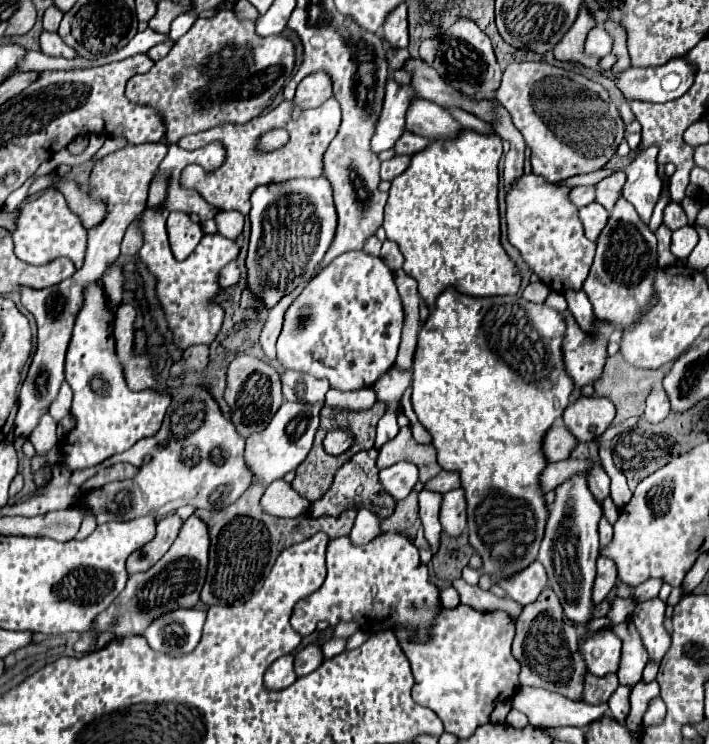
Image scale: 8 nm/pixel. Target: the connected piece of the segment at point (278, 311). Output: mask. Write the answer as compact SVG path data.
M305 282L299 284L291 294L283 296L283 298L279 300L279 304L277 304L277 306L271 310L271 314L269 314L269 320L267 320L267 324L265 324L263 332L261 332L261 338L259 338L259 344L263 346L263 350L265 350L265 354L267 354L269 360L275 360L275 342L277 342L277 336L279 336L279 332L281 332L281 328L283 328L285 312L287 312L287 308L293 304L293 300L299 296L299 292L301 292L303 288L305 288Z

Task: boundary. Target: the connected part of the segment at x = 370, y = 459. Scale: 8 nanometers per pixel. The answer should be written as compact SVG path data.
M371 448L371 450L357 452L349 462L345 462L339 468L329 492L311 506L311 516L339 516L345 508L351 508L351 506L369 508L379 518L389 516L395 510L395 500L383 490L383 486L379 482L379 468L375 464L377 462L377 454L379 452L375 448Z

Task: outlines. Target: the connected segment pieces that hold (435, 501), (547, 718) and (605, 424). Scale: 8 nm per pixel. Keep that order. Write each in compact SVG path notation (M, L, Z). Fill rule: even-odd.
M425 490L419 492L419 518L423 522L425 538L427 538L433 554L439 550L439 536L441 536L439 504L441 504L441 494L425 492Z
M521 686L513 696L513 708L523 712L529 722L537 728L559 728L559 726L587 726L605 716L607 704L587 704L561 700L543 688Z
M579 396L563 414L565 426L582 442L597 440L609 428L613 418L615 406L605 396Z

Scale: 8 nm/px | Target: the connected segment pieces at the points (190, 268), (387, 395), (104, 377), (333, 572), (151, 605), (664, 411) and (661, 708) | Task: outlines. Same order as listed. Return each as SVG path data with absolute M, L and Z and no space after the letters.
M147 208L143 212L141 230L143 230L145 244L139 250L139 256L149 266L149 270L159 278L157 292L165 308L169 328L175 334L175 344L181 348L193 344L211 344L211 340L217 336L223 322L223 308L213 304L211 298L215 296L215 292L219 292L219 284L217 284L219 270L239 254L237 244L221 234L207 234L203 236L197 250L187 260L177 262L167 242L165 214L167 210L153 210L153 208Z
M399 366L389 368L375 384L373 392L377 400L383 400L387 404L397 404L403 396L403 390L411 384L411 370L401 370Z
M97 280L85 288L83 306L75 318L71 344L67 348L65 360L65 380L73 388L73 408L75 428L61 440L63 466L71 472L91 468L105 458L129 450L137 440L153 436L163 422L165 410L169 406L169 396L159 396L151 390L133 392L127 388L123 366L115 354L113 320L109 298L105 296L103 284Z
M385 532L365 546L353 546L349 536L341 536L337 540L333 538L327 544L327 578L325 578L323 586L317 592L313 592L311 596L307 596L295 604L293 614L291 614L291 626L301 636L311 634L315 630L317 622L321 622L321 620L329 622L331 626L337 626L339 622L357 622L359 628L369 634L375 634L375 632L387 630L387 628L395 630L397 626L407 626L407 628L419 628L419 638L425 640L429 624L433 622L433 616L437 614L437 610L441 610L439 590L433 584L429 584L427 566L421 564L419 550L405 534Z
M199 516L185 520L177 540L169 552L147 572L129 576L125 590L111 602L107 610L99 614L99 630L113 632L115 636L135 636L143 634L153 618L163 616L169 610L193 608L199 600L199 592L205 582L207 562L209 562L209 528Z
M655 386L651 390L651 394L647 396L647 408L645 408L645 418L649 422L661 422L665 420L665 416L669 414L671 404L669 404L669 396L661 386Z
M655 698L651 700L649 704L649 710L645 712L643 716L643 726L655 726L655 724L661 724L663 718L665 718L665 702L661 698Z

